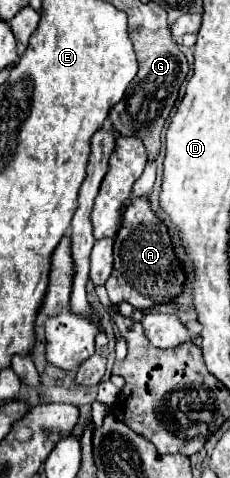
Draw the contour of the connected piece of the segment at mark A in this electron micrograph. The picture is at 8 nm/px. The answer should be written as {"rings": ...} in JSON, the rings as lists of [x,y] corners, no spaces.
{"rings":[[[148,197],[132,199],[130,207],[124,213],[124,223],[114,241],[114,269],[106,283],[110,301],[114,305],[128,301],[136,309],[150,309],[154,305],[170,303],[176,299],[186,283],[182,263],[178,261],[172,239],[168,235],[166,223],[152,211]]]}

